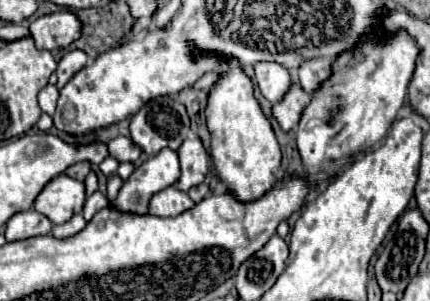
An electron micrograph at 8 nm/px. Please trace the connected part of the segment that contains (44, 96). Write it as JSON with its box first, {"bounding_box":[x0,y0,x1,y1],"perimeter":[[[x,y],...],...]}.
{"bounding_box":[39,83,59,115],"perimeter":[[[47,83],[41,93],[39,93],[39,105],[47,115],[55,113],[55,105],[57,105],[57,97],[59,97],[59,89],[51,83]]]}

